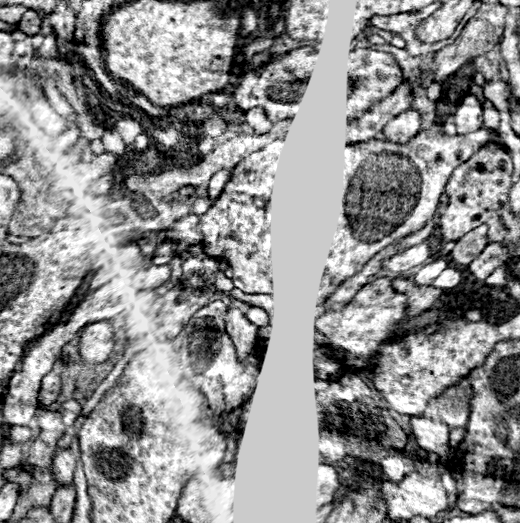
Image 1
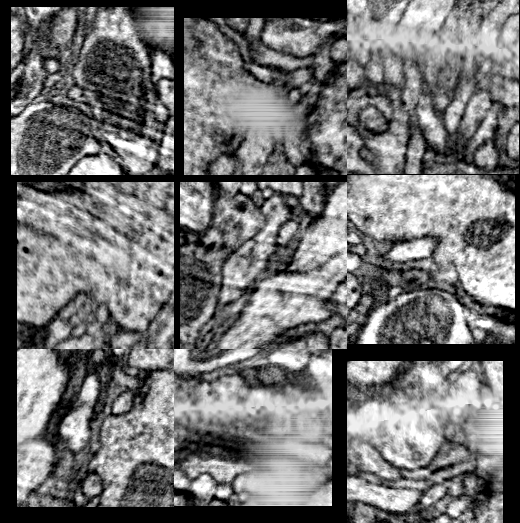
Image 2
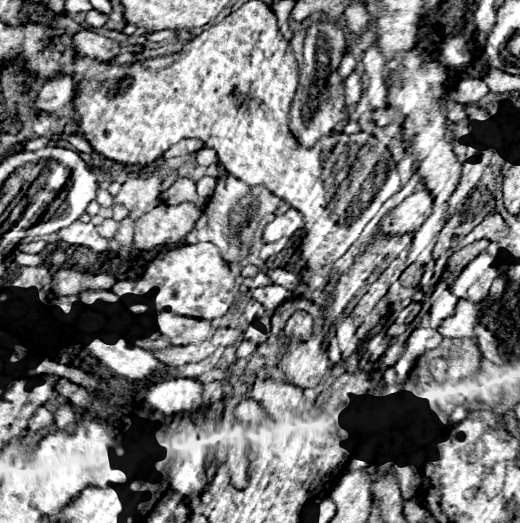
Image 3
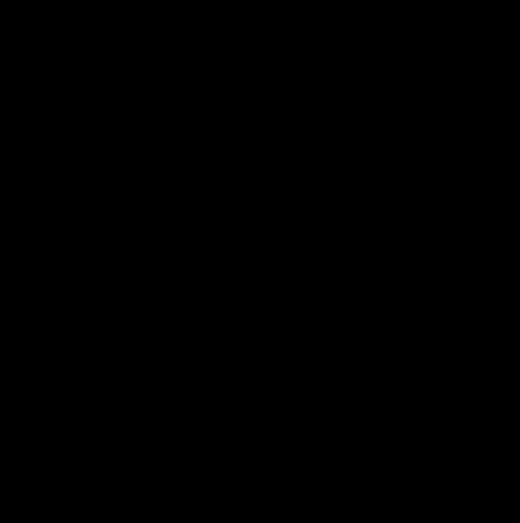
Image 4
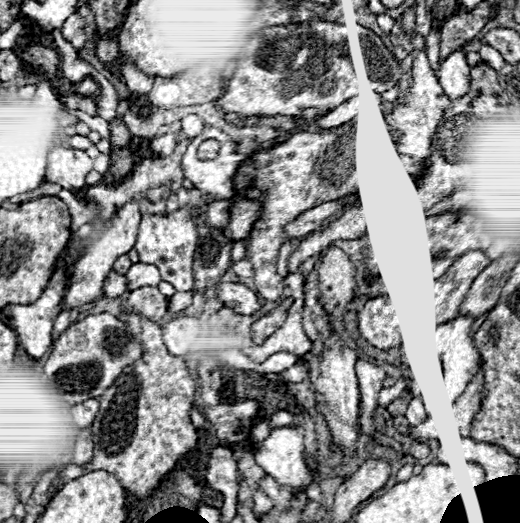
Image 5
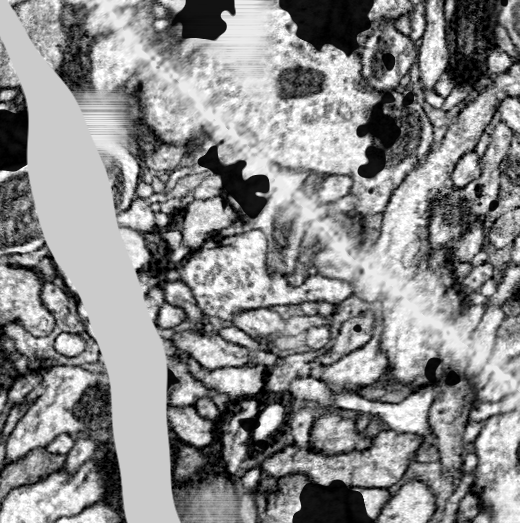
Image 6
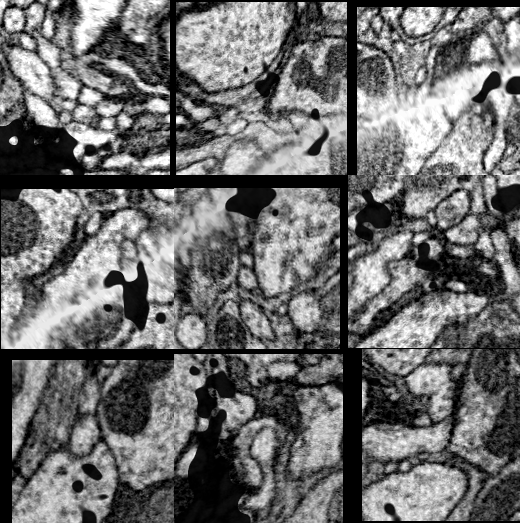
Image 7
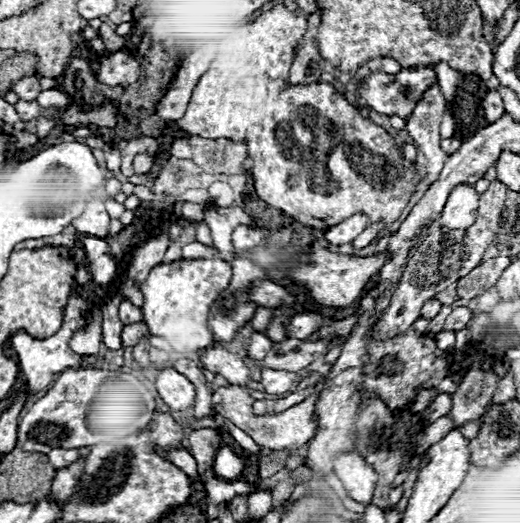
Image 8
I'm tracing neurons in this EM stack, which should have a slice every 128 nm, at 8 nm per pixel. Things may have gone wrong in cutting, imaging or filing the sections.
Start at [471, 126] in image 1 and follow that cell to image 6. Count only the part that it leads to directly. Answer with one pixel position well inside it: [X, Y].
[470, 166]

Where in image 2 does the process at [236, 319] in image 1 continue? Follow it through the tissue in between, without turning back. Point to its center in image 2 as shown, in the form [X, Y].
[366, 458]

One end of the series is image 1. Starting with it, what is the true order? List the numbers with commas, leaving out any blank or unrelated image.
1, 7, 5, 8, 6, 3, 2

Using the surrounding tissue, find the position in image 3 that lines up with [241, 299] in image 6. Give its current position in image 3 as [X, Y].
[181, 311]

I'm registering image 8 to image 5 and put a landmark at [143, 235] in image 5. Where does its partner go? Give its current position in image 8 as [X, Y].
[154, 290]

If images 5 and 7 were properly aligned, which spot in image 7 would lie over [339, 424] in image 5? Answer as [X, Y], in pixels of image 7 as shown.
[326, 423]

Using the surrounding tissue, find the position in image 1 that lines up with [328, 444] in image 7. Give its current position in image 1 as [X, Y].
[372, 477]

